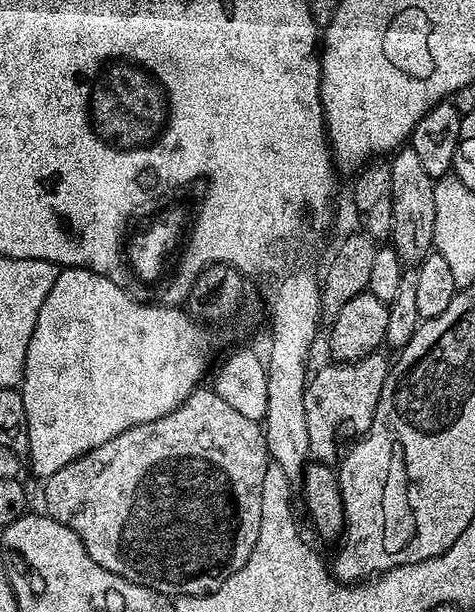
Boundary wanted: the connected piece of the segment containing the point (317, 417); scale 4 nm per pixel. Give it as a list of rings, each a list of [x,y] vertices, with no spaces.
[[[383,352],[366,354],[355,362],[332,361],[307,379],[305,388],[305,425],[309,428],[311,458],[317,462],[335,464],[340,461],[339,445],[346,438],[358,440],[369,432],[377,412],[381,388],[385,388],[389,358]]]

